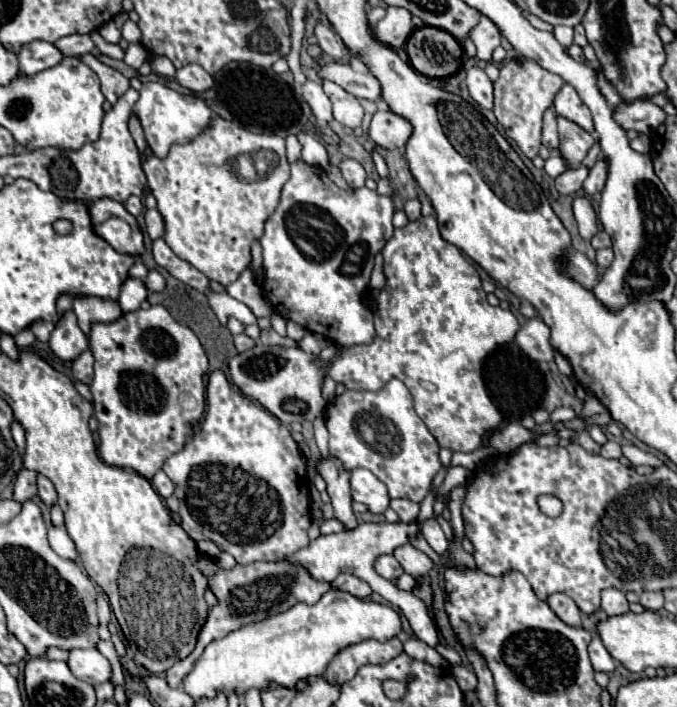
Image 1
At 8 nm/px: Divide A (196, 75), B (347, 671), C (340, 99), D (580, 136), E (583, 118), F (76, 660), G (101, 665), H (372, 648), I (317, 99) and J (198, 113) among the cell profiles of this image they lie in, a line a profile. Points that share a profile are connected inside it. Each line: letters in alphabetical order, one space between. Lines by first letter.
A
B H
C
D
E
F G
I
J

